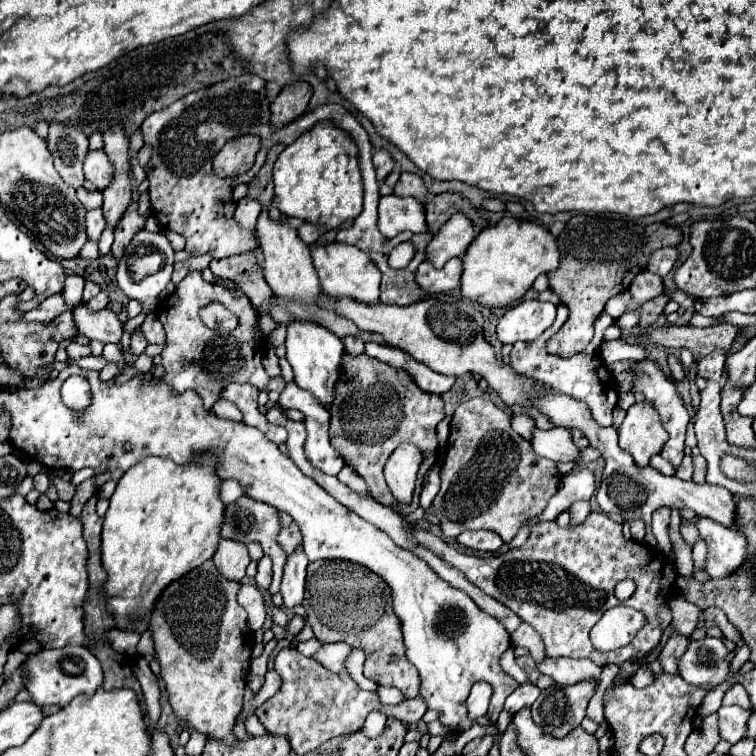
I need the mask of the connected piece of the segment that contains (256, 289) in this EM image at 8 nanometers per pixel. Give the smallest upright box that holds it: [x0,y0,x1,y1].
[209,254,273,314]

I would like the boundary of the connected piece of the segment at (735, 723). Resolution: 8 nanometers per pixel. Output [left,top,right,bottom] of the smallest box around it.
[717,706,749,744]

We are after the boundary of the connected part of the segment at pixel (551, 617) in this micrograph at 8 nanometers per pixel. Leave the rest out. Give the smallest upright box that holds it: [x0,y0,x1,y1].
[413,512,675,666]

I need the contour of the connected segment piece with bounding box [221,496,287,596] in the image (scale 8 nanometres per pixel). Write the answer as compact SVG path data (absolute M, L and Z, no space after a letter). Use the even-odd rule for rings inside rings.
M241 496L235 504L229 504L225 506L225 522L221 526L221 538L231 538L231 540L237 540L237 542L243 542L243 544L249 544L249 542L259 542L265 550L265 554L273 560L273 582L269 586L269 594L277 594L279 592L279 586L281 586L281 578L283 578L283 566L285 566L285 552L281 550L281 546L277 544L277 532L281 530L281 524L279 524L279 518L277 518L277 508L269 506L269 504L263 504L263 502L257 502L249 496Z

